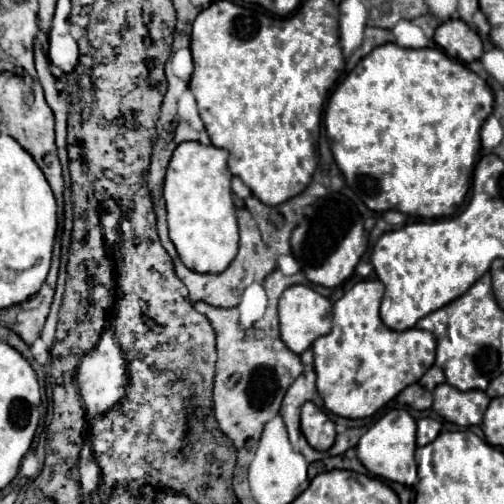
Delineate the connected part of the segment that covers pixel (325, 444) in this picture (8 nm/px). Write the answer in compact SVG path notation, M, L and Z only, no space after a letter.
M305 403L301 409L301 431L307 443L317 451L327 451L335 441L333 421L313 403Z

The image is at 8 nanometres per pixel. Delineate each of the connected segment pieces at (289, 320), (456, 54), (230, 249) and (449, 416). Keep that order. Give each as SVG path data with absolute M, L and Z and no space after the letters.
M307 285L289 287L279 299L279 329L283 343L297 355L307 351L313 341L331 331L331 303Z
M447 21L437 27L433 41L451 57L461 63L471 63L483 55L481 39L463 21Z
M195 141L181 143L167 167L163 195L167 201L169 237L183 265L197 273L223 273L235 259L239 247L227 151Z
M441 383L433 391L433 409L445 419L461 427L479 425L489 405L489 397L483 391L459 391L447 383Z

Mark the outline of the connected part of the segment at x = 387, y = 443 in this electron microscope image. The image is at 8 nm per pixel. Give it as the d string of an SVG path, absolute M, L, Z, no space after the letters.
M391 409L385 413L357 443L357 459L365 465L365 469L387 481L395 481L401 485L417 483L417 465L415 465L415 419L405 409Z

